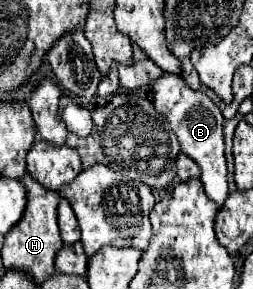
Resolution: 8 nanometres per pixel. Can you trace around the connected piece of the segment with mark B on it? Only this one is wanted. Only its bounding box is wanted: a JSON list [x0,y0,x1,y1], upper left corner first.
[152,73,228,207]

